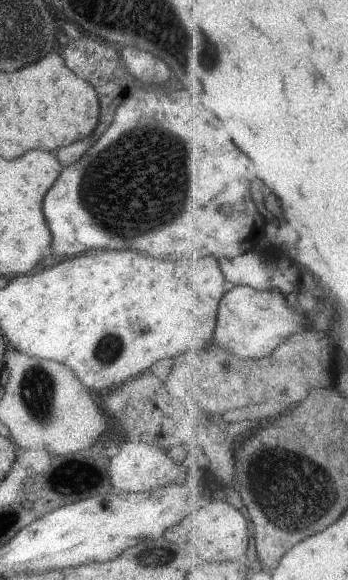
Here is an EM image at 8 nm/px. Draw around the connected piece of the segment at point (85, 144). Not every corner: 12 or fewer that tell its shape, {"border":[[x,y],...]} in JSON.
{"border":[[69,42],[61,56],[95,89],[98,121],[89,136],[57,150],[63,168],[107,130],[118,100],[136,82],[107,42]]}

